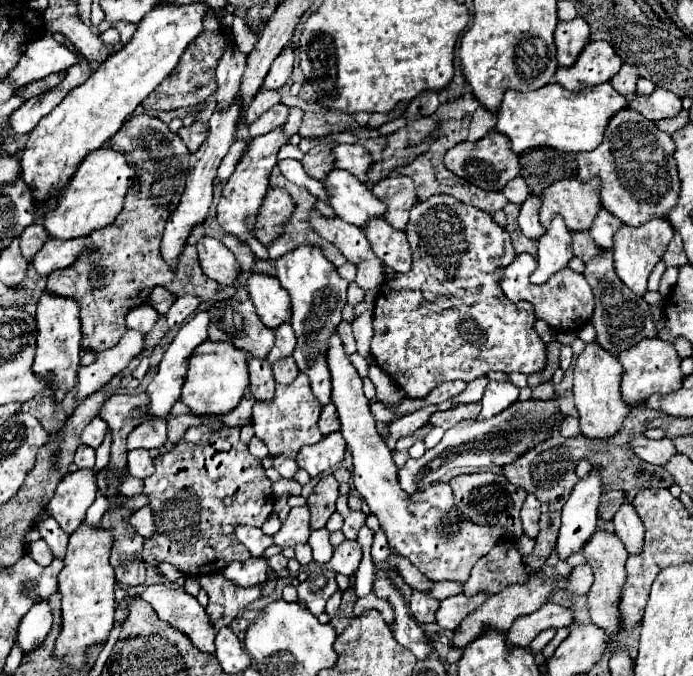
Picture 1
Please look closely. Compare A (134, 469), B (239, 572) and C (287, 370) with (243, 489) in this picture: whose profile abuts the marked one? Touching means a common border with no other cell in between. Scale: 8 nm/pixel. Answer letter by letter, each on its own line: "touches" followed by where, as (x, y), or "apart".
A: touches (153, 471)
B: touches (234, 560)
C: apart

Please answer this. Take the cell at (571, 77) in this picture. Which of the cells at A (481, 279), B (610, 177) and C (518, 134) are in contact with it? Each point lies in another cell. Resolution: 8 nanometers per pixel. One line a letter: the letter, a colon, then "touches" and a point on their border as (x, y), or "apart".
A: apart
B: apart
C: touches (581, 87)

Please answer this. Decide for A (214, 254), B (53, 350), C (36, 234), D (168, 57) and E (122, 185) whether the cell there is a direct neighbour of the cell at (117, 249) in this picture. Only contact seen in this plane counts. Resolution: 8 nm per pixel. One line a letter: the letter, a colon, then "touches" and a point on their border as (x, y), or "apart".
A: touches (203, 271)
B: touches (78, 311)
C: apart
D: touches (116, 132)
E: touches (127, 189)

